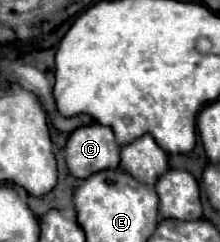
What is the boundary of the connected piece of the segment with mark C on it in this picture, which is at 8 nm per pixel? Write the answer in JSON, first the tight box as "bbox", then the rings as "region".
{"bbox":[64,124,120,178],"region":[[[90,124],[70,134],[64,156],[72,176],[88,178],[98,170],[114,170],[120,164],[120,146],[110,128]]]}

